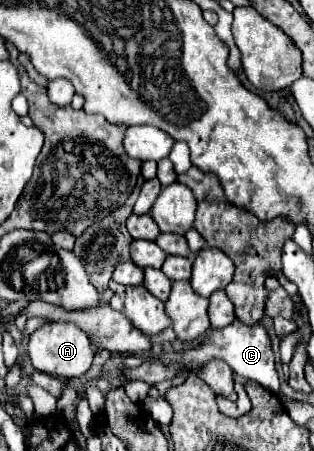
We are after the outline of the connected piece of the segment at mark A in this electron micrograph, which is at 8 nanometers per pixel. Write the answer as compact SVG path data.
M52 322L52 324L40 326L32 334L32 338L28 340L28 356L30 356L32 366L40 372L46 372L46 374L52 374L58 378L78 378L92 366L94 348L92 348L88 336L78 326Z

